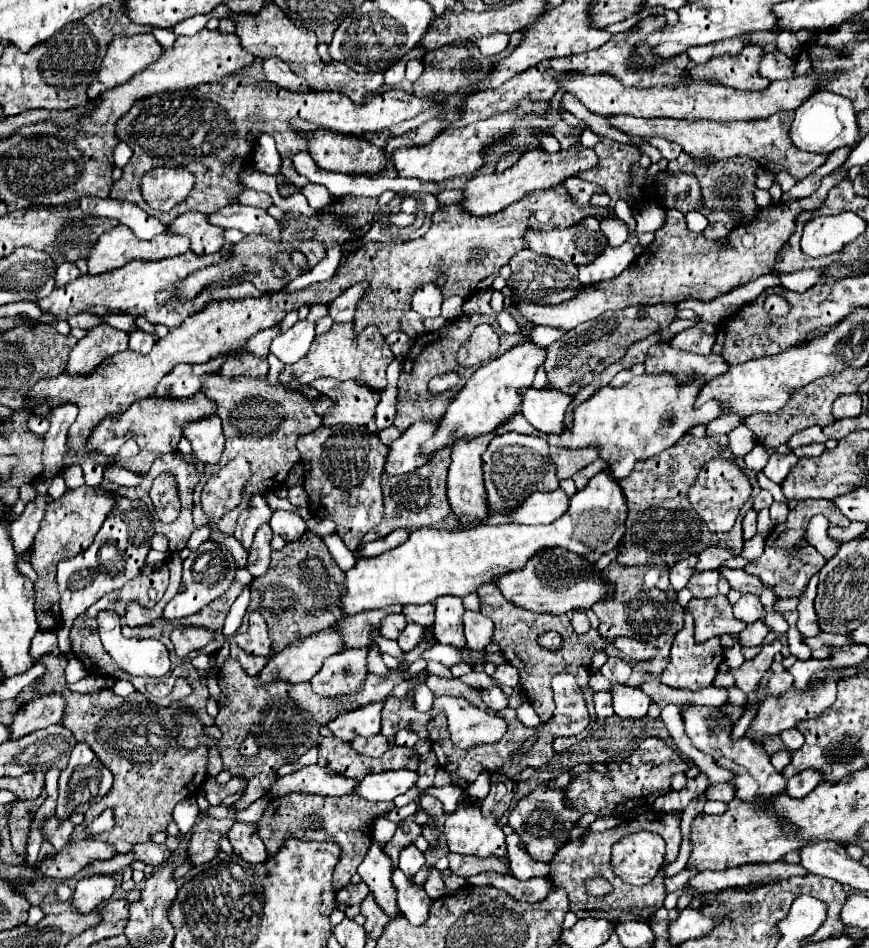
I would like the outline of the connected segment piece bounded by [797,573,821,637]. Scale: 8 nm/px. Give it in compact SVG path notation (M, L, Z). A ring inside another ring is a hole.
M816 573L810 579L809 585L807 585L807 591L799 597L799 605L797 605L797 613L799 613L797 629L805 637L815 637L817 633L821 633L819 631L819 625L817 625L817 615L815 615L815 609L813 609L813 599L815 599L818 581L818 573Z

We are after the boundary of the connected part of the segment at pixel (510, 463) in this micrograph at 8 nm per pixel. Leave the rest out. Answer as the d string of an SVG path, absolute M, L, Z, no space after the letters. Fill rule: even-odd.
M503 433L495 435L489 443L487 451L483 453L483 473L485 473L485 489L489 495L489 505L503 515L517 509L531 493L537 491L553 491L559 487L559 481L555 477L555 467L551 467L551 457L545 453L547 443L539 437L529 435L515 435L515 433ZM543 447L543 455L539 455Z

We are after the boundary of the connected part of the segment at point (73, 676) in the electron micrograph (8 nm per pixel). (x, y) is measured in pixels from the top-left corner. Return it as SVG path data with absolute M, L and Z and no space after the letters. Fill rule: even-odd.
M73 657L69 659L65 669L65 677L69 684L76 683L87 675L87 671L79 659Z

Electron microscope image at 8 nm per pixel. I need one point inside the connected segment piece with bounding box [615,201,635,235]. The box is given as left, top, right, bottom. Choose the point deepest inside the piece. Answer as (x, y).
(623, 211)

